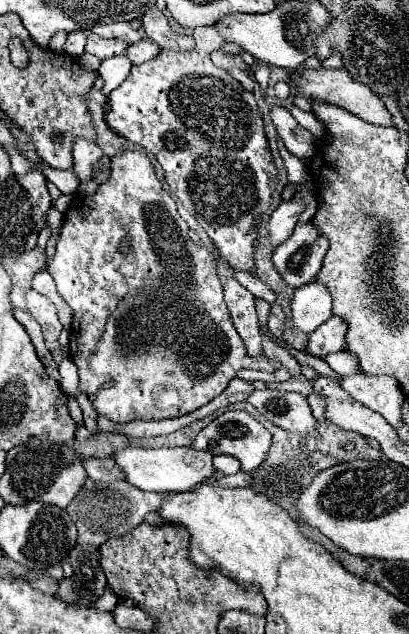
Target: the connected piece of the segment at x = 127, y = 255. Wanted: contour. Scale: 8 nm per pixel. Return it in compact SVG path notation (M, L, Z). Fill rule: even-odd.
M126 150L124 154L112 156L112 172L110 178L100 184L100 188L96 190L94 196L78 198L72 200L70 208L64 214L64 224L56 242L56 254L54 260L48 264L48 272L52 274L56 286L58 286L58 294L66 300L66 304L72 308L72 332L70 332L70 358L76 362L78 366L78 376L80 376L80 390L84 394L88 394L92 398L92 404L96 408L98 414L108 416L112 422L118 424L126 424L132 420L166 420L166 418L178 418L184 416L192 410L202 408L204 404L208 404L210 400L214 400L218 394L224 392L224 388L228 386L228 382L232 378L236 378L236 372L240 368L254 368L254 370L262 370L262 372L274 372L278 370L276 362L268 360L266 356L258 362L254 362L246 348L244 342L240 340L228 306L224 302L224 292L222 292L222 284L218 280L216 274L216 262L212 258L212 254L194 244L188 236L188 224L180 218L180 214L176 212L176 202L174 198L162 188L162 182L156 176L156 170L152 166L152 162L148 160L146 152L140 150ZM126 240L128 242L128 250L120 252L120 242Z

